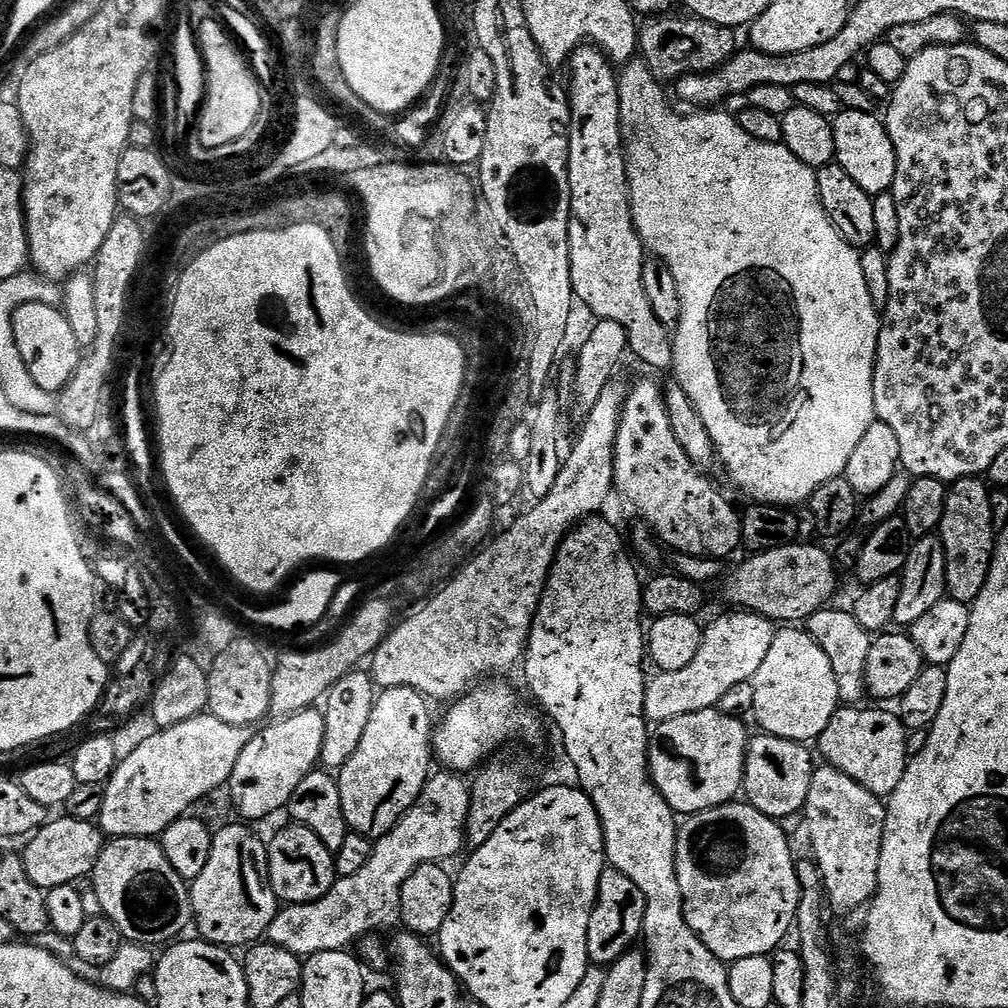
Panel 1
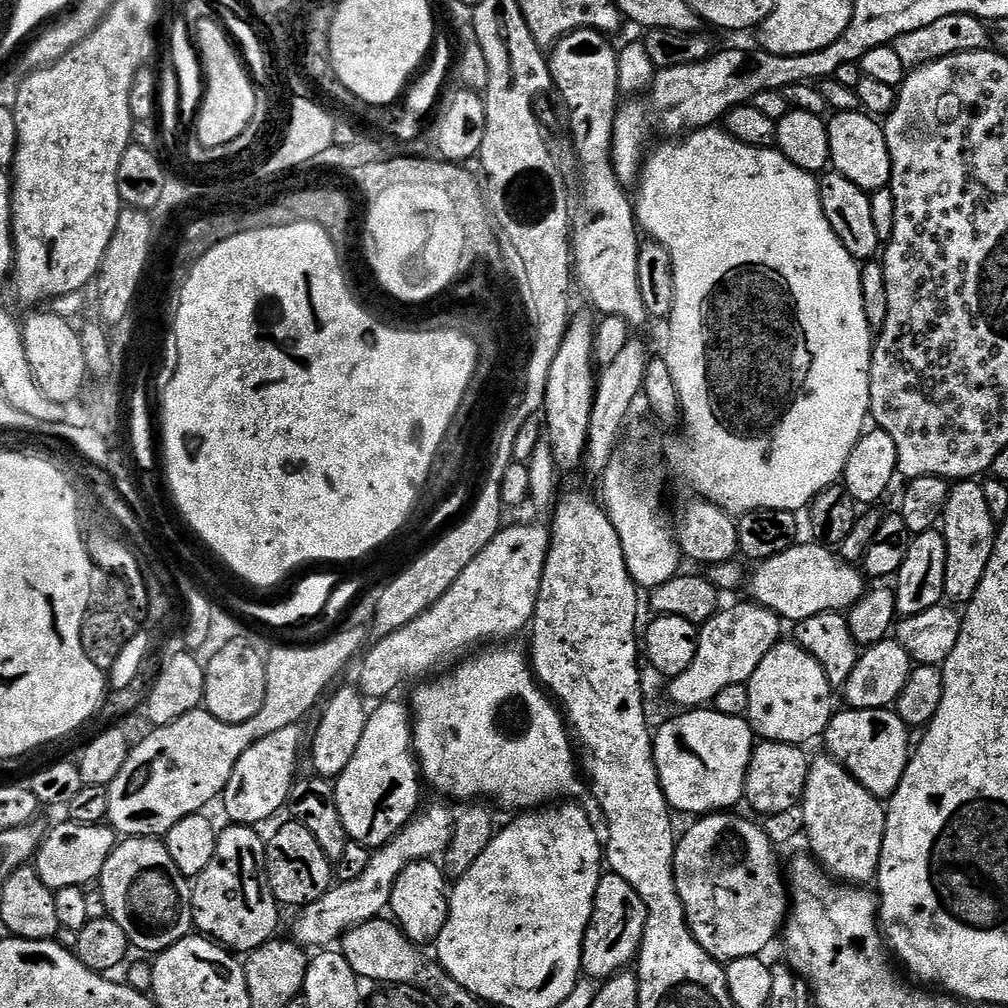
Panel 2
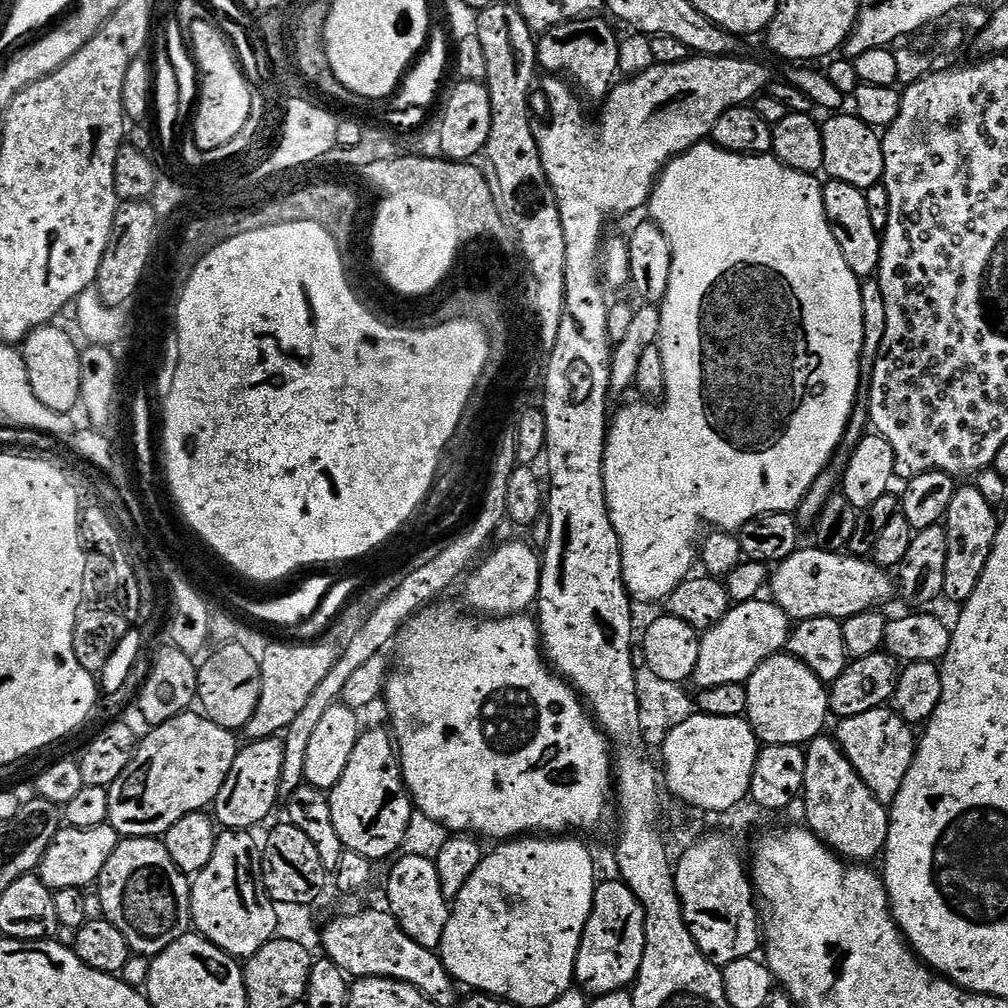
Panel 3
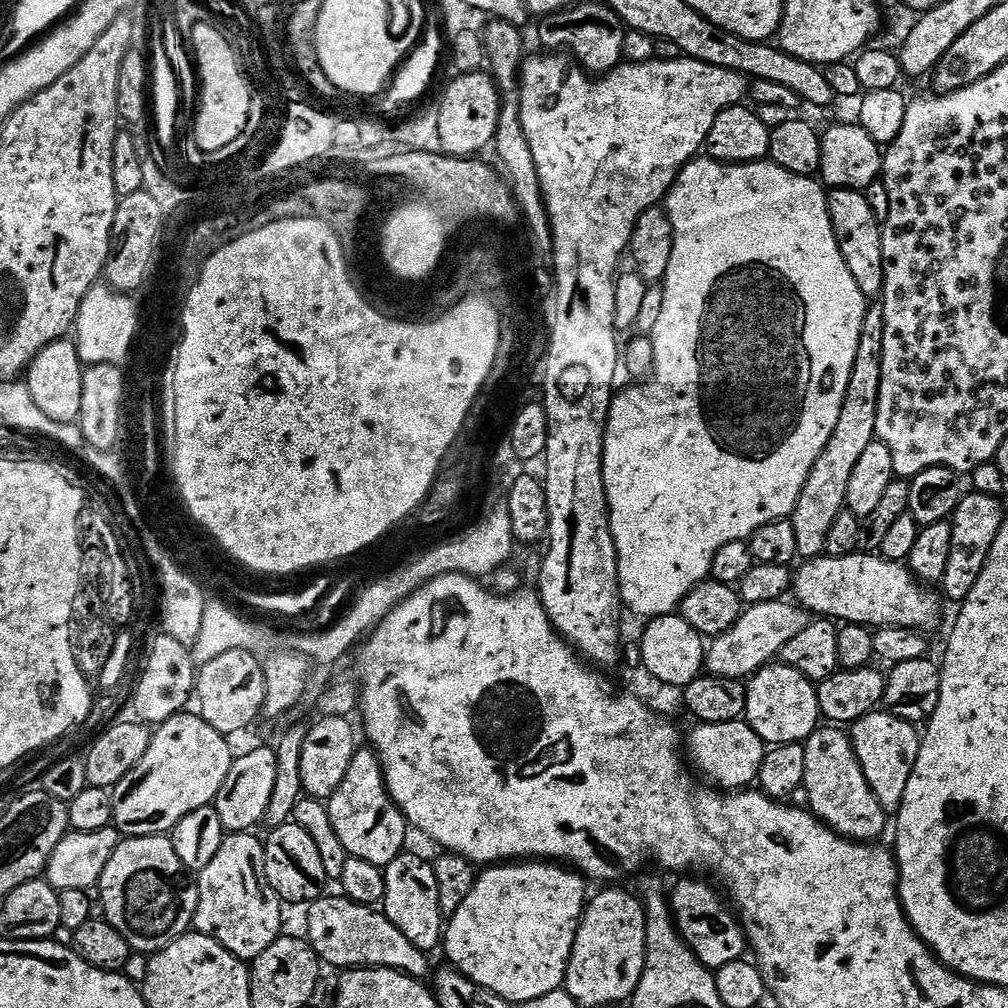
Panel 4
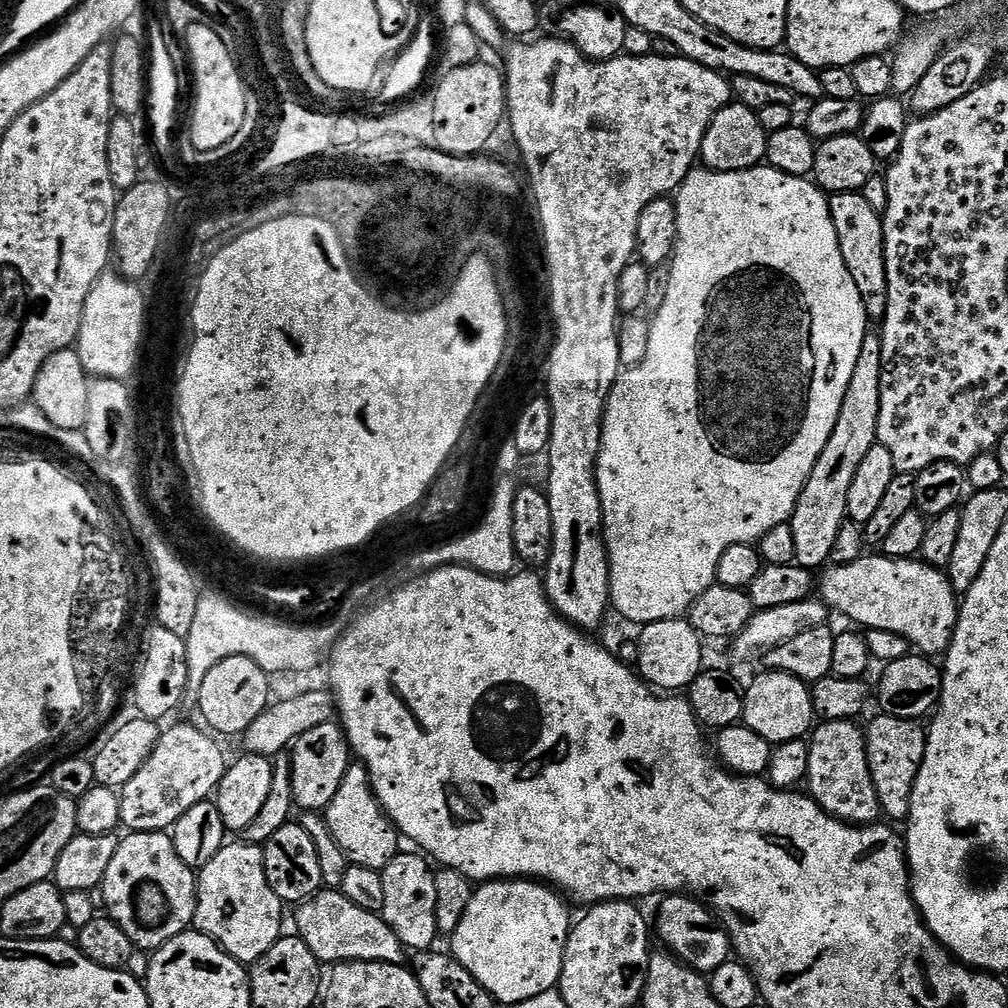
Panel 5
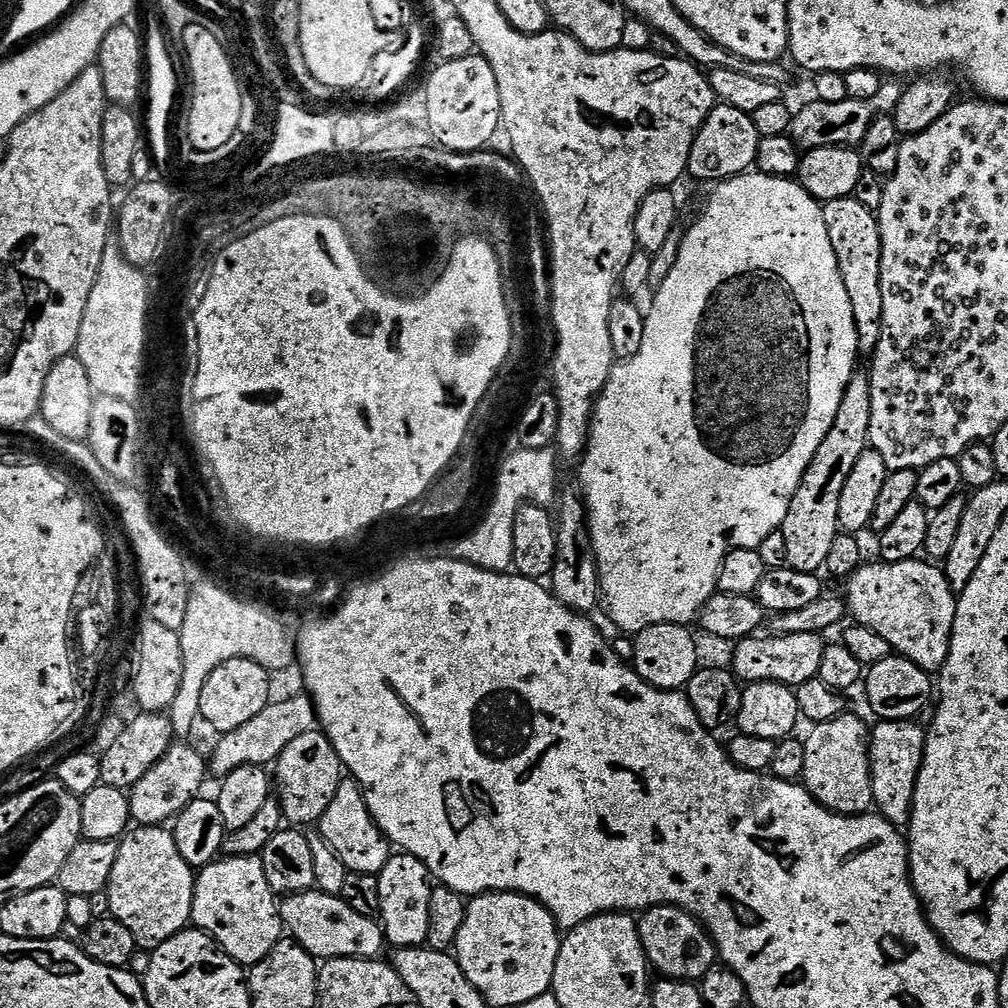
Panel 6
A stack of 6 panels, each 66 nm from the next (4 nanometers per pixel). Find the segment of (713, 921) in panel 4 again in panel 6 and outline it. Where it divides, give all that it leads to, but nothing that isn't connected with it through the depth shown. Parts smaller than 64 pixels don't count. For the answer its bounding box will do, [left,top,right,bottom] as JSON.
[639,904,718,982]

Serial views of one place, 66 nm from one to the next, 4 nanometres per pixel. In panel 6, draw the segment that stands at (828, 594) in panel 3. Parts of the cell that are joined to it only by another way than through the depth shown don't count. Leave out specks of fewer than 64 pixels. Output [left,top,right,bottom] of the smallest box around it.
[846,558,958,674]

